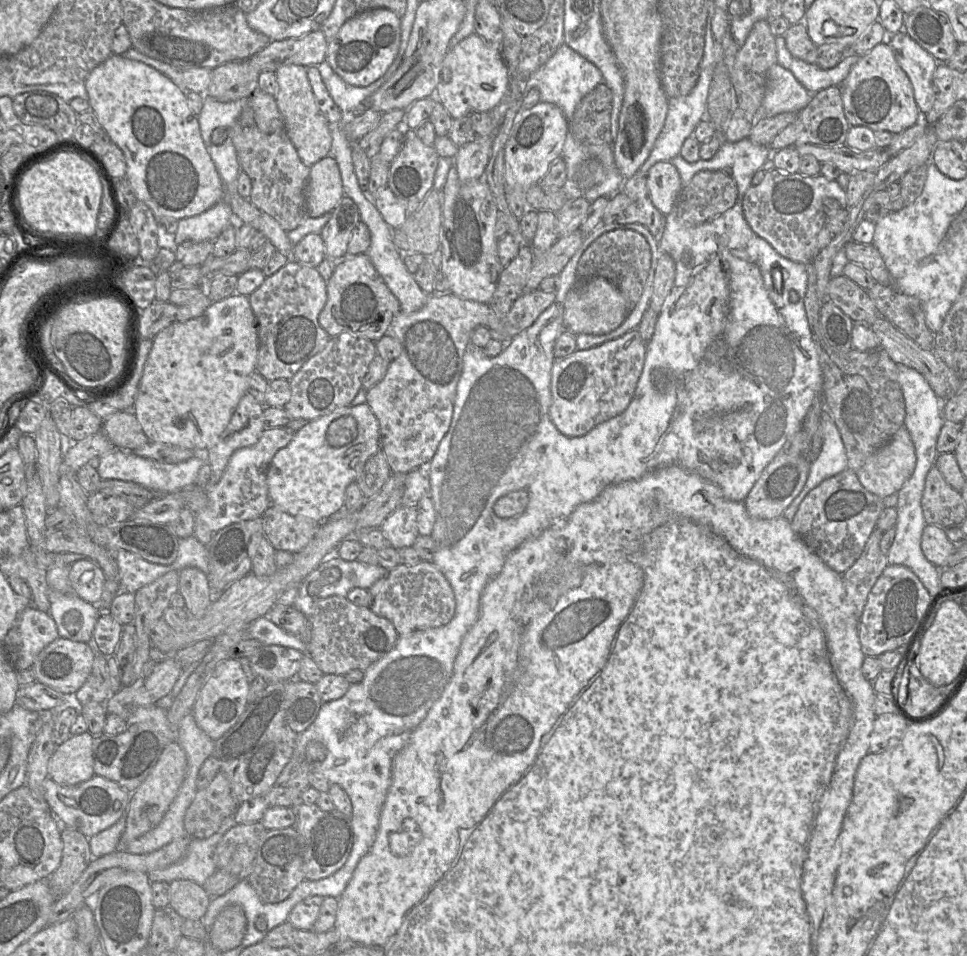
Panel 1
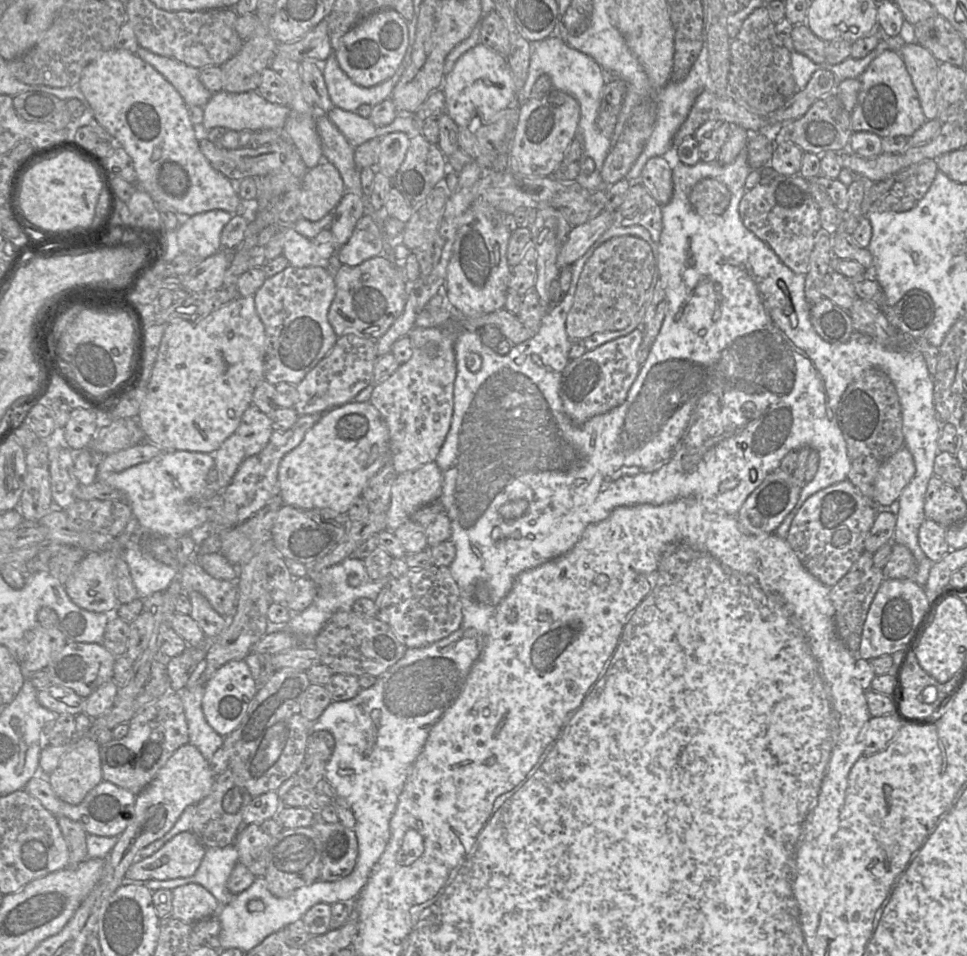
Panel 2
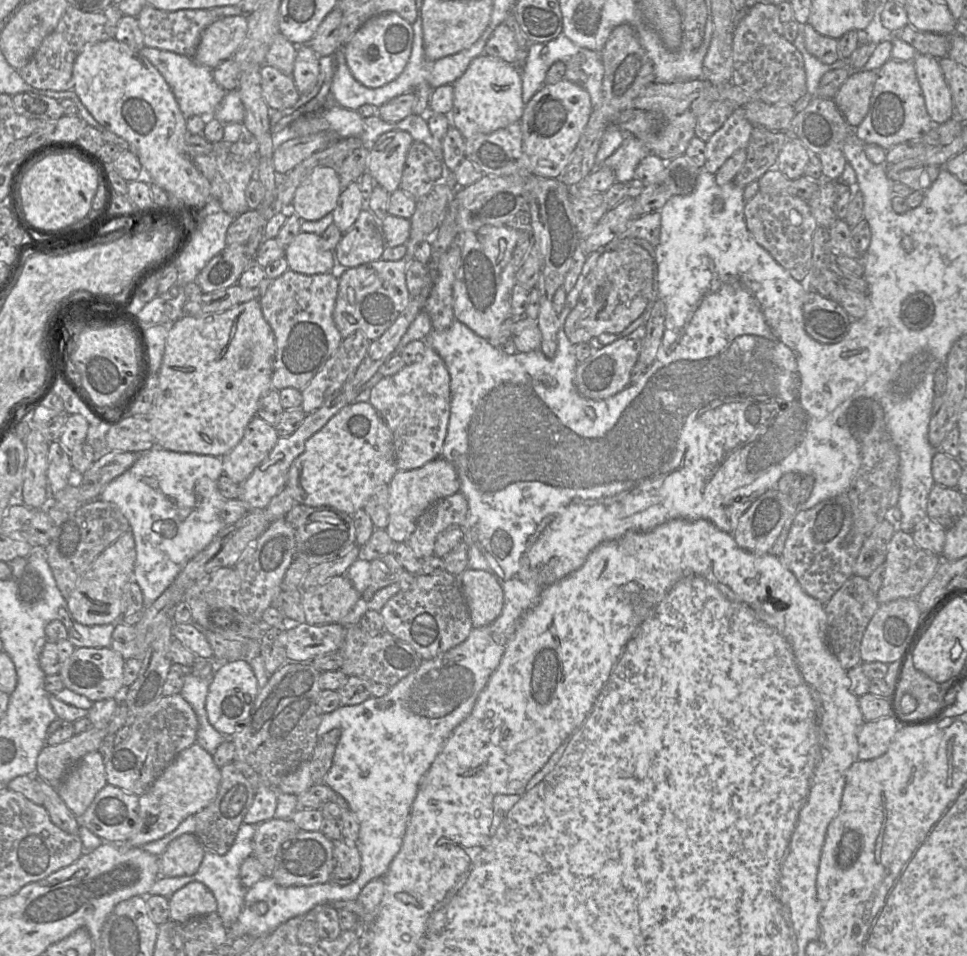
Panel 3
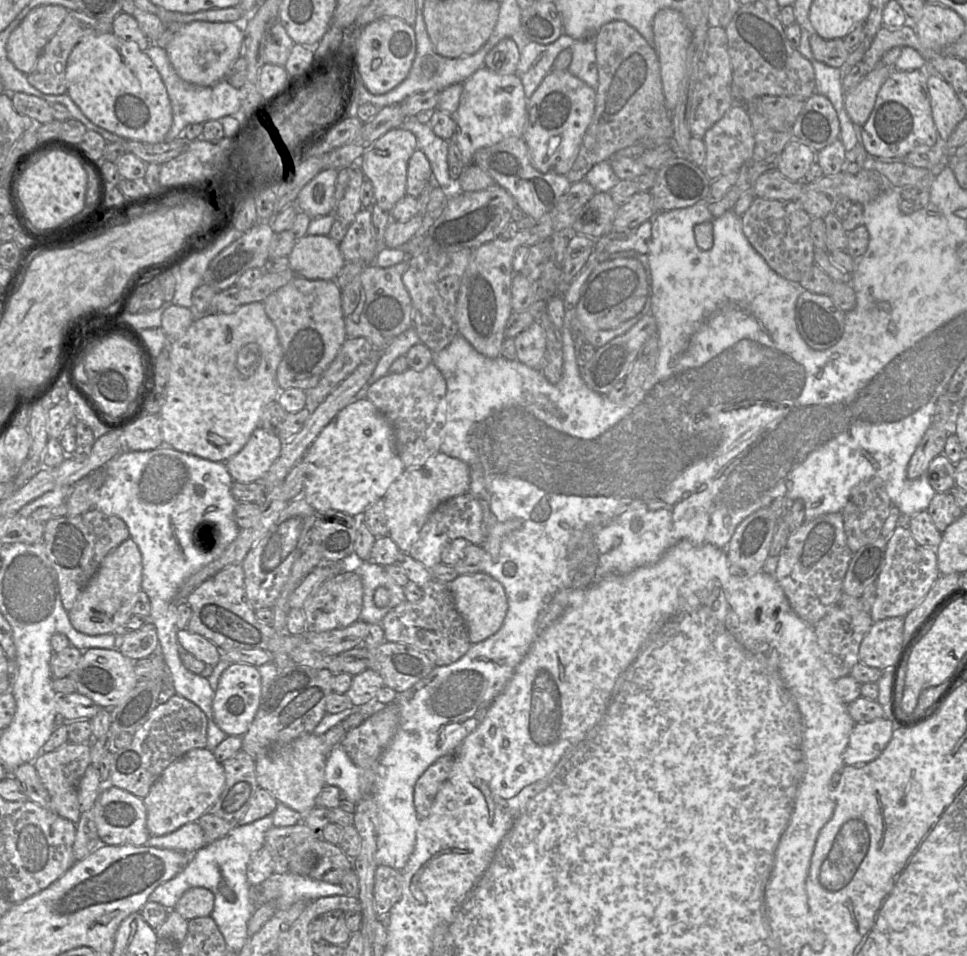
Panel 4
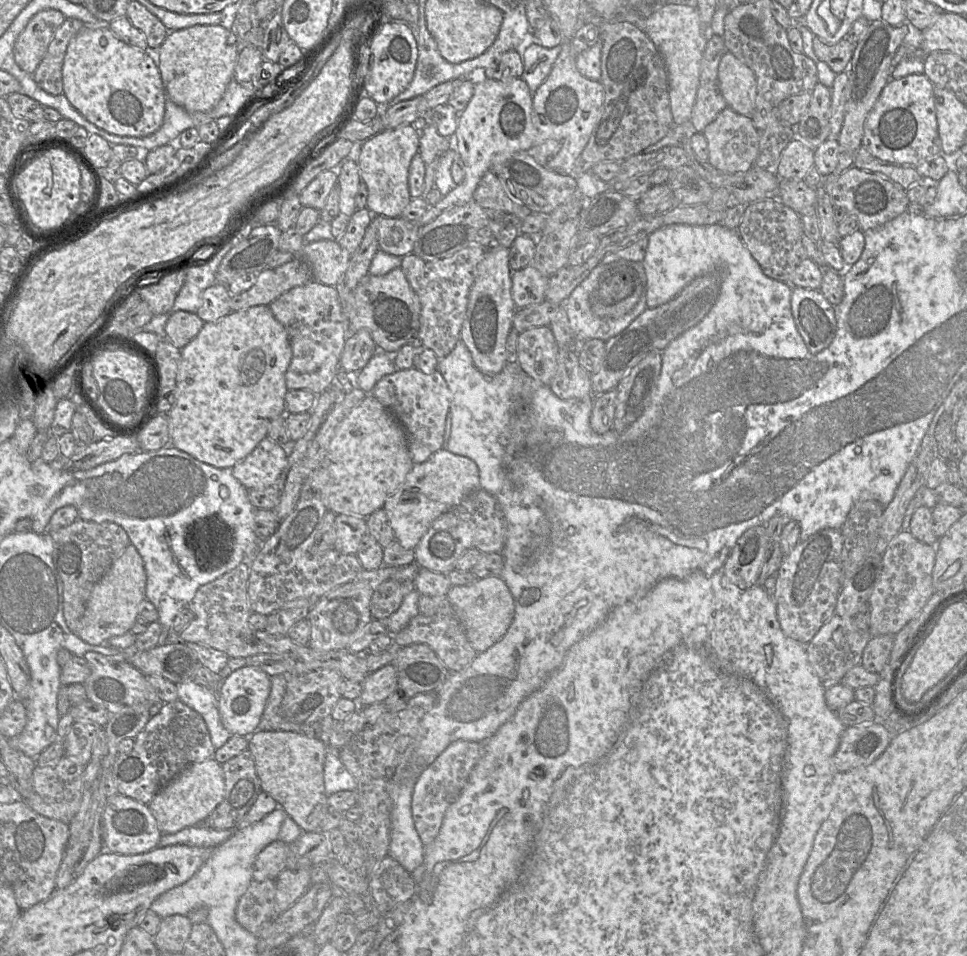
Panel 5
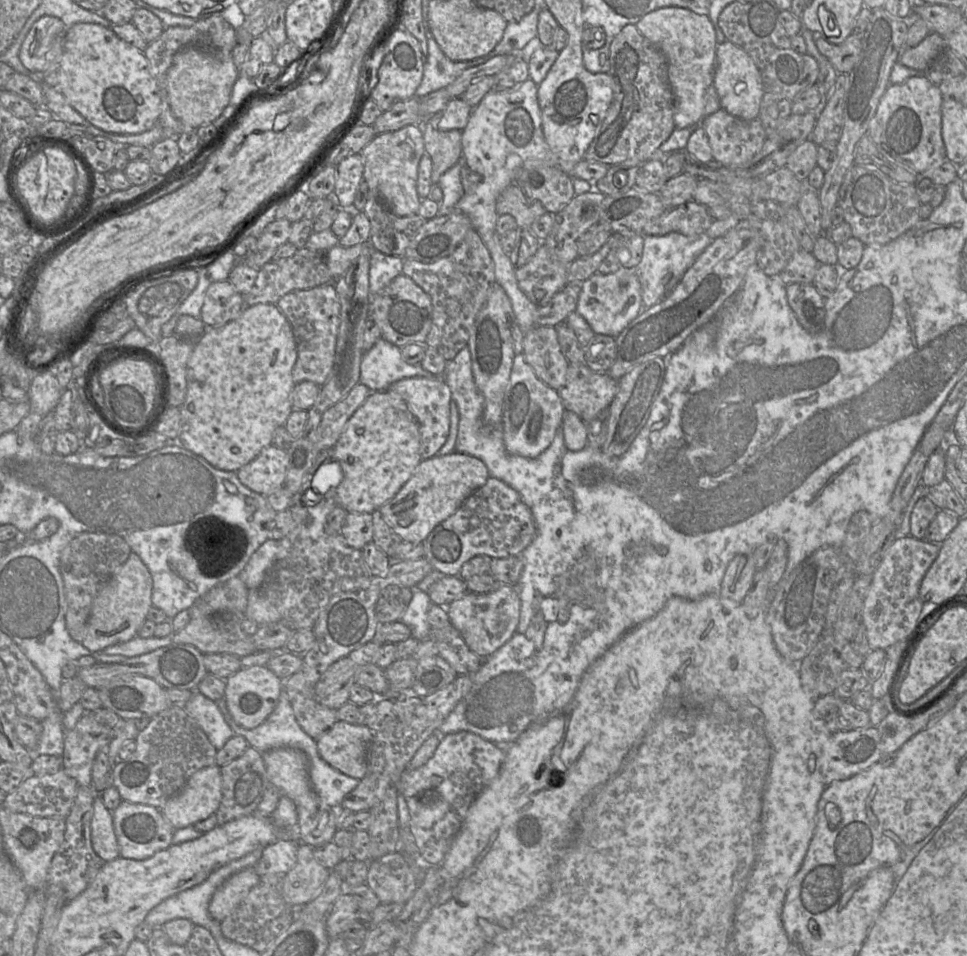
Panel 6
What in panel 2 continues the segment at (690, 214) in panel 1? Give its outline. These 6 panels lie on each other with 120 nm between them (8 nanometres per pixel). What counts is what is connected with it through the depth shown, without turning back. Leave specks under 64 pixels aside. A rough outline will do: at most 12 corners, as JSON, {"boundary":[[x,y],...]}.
{"boundary":[[713,178],[697,182],[689,195],[700,215],[721,215],[728,188]]}

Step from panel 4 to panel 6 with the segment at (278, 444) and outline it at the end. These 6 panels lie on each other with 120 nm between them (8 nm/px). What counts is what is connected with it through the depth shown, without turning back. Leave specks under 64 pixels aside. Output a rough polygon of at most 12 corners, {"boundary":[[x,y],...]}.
{"boundary":[[271,444],[236,474],[269,496],[285,486],[287,451]]}

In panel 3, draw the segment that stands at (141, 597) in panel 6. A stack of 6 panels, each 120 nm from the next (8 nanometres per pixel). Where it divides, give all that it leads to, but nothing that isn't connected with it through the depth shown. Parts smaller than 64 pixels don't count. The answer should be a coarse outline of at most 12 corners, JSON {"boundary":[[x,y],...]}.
{"boundary":[[129,529],[90,565],[66,599],[85,626],[122,617],[134,580]]}

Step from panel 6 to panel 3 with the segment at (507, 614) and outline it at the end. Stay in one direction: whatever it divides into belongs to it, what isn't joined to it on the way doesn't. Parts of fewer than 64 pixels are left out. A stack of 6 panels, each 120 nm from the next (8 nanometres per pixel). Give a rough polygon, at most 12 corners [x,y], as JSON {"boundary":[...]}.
{"boundary":[[468,568],[459,577],[472,627],[504,605],[498,580]]}

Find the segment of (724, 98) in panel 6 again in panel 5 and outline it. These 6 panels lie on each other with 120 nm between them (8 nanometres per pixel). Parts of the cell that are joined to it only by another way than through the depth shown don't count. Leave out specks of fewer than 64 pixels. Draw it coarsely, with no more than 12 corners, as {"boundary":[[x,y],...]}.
{"boundary":[[731,52],[718,81],[728,107],[750,116],[757,92],[753,71]]}

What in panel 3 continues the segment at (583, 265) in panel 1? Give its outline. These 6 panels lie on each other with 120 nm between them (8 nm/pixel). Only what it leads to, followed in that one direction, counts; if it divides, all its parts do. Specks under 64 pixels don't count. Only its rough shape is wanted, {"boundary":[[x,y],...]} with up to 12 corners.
{"boundary":[[640,245],[600,255],[564,332],[617,334],[651,299]]}

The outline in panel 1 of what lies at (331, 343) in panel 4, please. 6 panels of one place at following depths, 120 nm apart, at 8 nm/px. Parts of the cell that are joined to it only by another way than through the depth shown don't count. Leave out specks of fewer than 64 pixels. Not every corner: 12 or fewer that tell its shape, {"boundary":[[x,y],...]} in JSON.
{"boundary":[[290,259],[249,296],[256,371],[290,380],[330,340],[327,282]]}

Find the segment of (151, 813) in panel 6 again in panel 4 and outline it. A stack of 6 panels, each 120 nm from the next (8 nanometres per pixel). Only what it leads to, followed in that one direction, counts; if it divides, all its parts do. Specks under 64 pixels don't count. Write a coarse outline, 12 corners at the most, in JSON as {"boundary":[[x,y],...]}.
{"boundary":[[105,787],[93,814],[101,844],[142,846],[143,800]]}

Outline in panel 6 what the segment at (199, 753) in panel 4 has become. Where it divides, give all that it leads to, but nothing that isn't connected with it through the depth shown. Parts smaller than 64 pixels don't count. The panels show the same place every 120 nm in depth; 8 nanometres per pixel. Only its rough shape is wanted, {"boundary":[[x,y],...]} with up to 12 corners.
{"boundary":[[216,764],[196,771],[160,809],[174,829],[214,814],[222,798]]}

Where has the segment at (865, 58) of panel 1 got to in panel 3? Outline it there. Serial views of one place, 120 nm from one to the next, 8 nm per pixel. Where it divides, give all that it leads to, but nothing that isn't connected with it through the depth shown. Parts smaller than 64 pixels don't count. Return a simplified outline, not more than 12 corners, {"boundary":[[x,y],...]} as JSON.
{"boundary":[[890,58],[855,128],[886,151],[934,123],[913,61]]}

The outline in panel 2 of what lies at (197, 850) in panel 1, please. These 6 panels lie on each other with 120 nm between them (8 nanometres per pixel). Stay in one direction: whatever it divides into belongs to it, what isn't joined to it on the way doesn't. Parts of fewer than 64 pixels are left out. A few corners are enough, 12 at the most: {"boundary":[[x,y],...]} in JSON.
{"boundary":[[236,844],[206,848],[194,875],[148,880],[152,892],[189,883],[206,888],[227,905],[227,880],[239,861]]}

